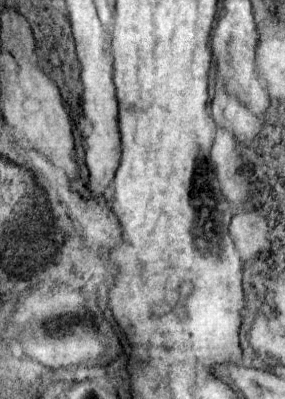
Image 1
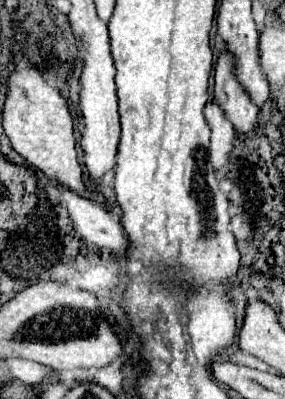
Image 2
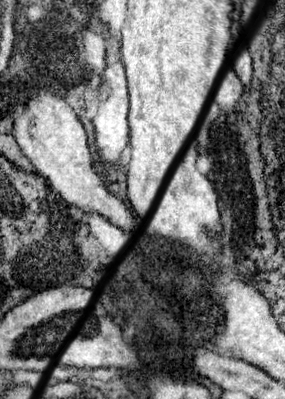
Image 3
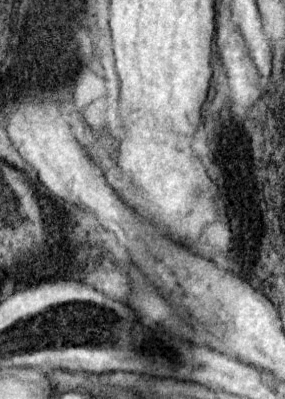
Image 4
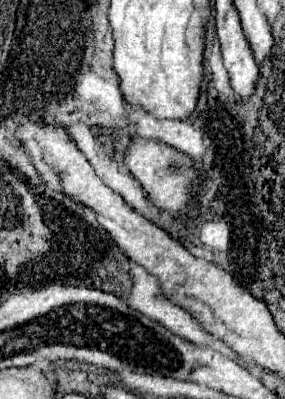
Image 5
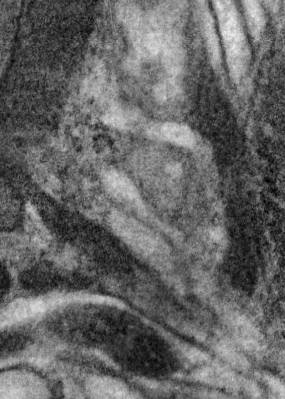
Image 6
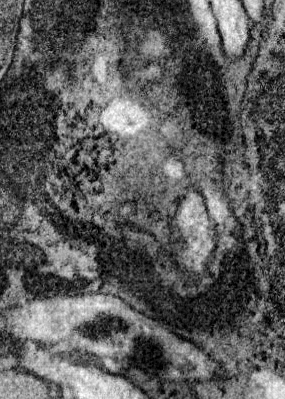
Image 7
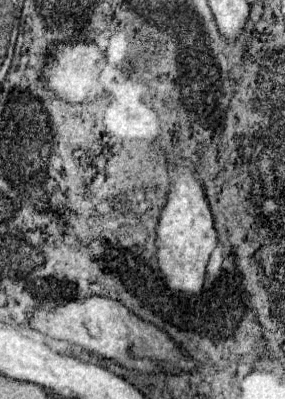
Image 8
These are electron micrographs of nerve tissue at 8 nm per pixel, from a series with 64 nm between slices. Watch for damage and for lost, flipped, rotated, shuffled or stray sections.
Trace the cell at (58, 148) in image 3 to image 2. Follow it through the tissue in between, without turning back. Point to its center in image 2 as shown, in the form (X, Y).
(37, 119)

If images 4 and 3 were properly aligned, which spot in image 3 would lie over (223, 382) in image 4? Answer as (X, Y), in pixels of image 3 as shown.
(215, 377)

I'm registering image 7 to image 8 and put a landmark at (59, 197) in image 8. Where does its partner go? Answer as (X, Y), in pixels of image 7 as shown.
(59, 197)

